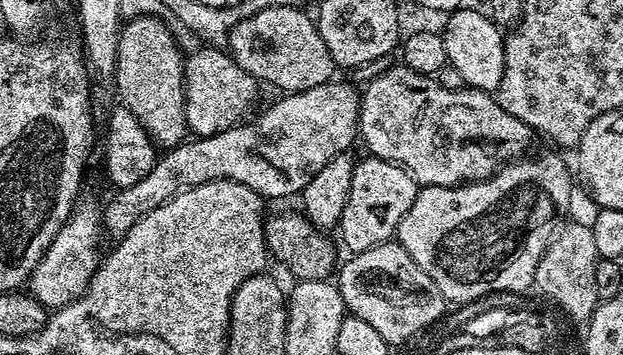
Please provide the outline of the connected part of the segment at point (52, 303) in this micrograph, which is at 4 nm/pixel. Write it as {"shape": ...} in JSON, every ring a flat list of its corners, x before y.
{"shape":[[79,201,74,212,65,224,56,232,52,244,44,252,44,256,36,264,28,279,29,293,47,311,66,310,85,294,92,276,102,263,104,249,102,250,102,212,99,203]]}

